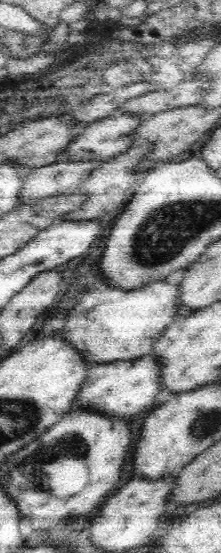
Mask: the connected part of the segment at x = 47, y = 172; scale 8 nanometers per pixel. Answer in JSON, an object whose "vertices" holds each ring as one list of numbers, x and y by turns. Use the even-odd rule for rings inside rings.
{"vertices":[[63,160,35,167,23,175,23,186,19,192,21,204,30,200,55,196,60,192,80,188,82,182,95,168,105,162,102,160]]}

